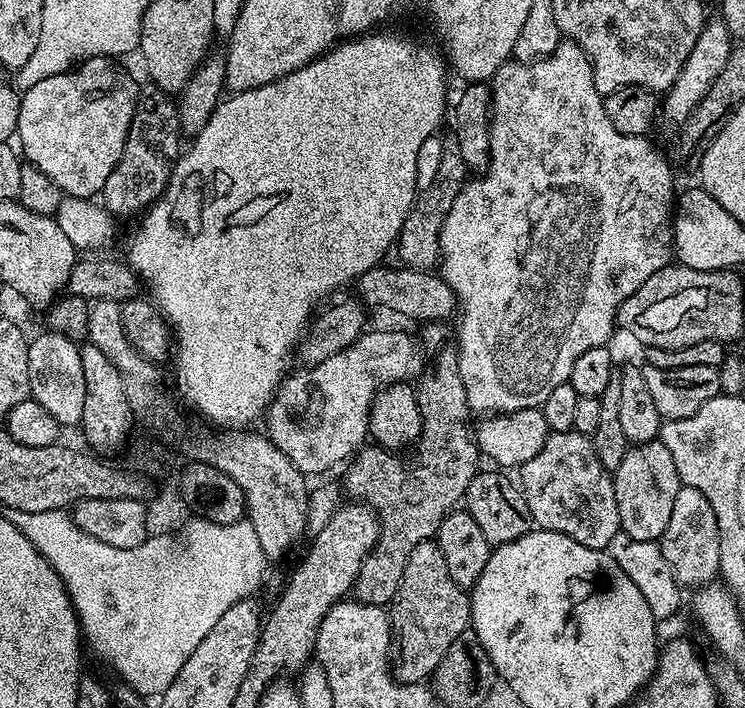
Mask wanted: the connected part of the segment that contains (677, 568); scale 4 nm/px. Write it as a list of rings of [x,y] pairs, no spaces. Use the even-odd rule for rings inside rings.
[[[680,487],[678,498],[674,498],[674,511],[670,513],[670,523],[667,524],[658,543],[663,558],[681,586],[696,586],[701,582],[711,581],[719,573],[718,518],[714,518],[714,506],[706,502],[706,494],[698,494],[698,490],[693,488]]]

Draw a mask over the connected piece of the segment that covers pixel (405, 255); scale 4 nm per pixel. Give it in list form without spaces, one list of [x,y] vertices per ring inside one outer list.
[[[448,134],[444,140],[444,149],[440,152],[440,161],[436,164],[436,173],[428,185],[421,187],[412,204],[412,212],[406,214],[406,222],[400,231],[400,239],[394,252],[400,255],[399,263],[406,268],[423,268],[432,270],[440,263],[440,231],[444,225],[446,214],[450,214],[450,206],[454,206],[454,198],[466,180],[466,169],[458,138]]]

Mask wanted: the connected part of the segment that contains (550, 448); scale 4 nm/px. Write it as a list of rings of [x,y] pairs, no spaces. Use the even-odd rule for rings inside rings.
[[[575,430],[549,433],[534,461],[522,466],[520,488],[533,523],[545,532],[566,534],[582,546],[607,549],[620,531],[613,475],[605,469],[592,446],[591,437]]]

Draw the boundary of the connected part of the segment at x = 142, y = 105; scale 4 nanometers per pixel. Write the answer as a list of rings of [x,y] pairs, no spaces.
[[[159,90],[153,93],[153,96],[139,97],[130,122],[126,146],[122,150],[122,158],[118,166],[114,166],[110,178],[106,178],[102,204],[116,218],[132,216],[135,212],[140,214],[152,207],[155,200],[166,190],[172,165],[182,151],[180,115],[176,109],[176,100]]]

